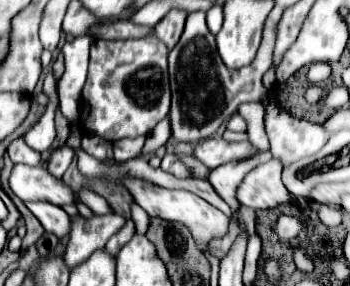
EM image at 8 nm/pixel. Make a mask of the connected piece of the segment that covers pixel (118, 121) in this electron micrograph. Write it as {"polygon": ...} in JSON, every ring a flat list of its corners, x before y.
{"polygon":[[151,33,141,39,115,39,105,41,97,39,91,45,89,57,89,75,83,87,83,103,85,109,81,111,81,125,85,131,95,133,107,141,119,141,125,137,139,137,149,135,149,131,167,117,171,91,169,91,169,73,167,73,167,53,169,49]]}

